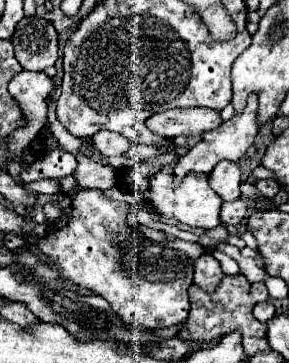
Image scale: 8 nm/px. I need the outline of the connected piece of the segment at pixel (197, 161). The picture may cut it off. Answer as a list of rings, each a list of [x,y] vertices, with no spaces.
[[[252,93],[248,97],[248,105],[244,107],[242,113],[234,115],[232,119],[224,121],[220,127],[212,129],[212,131],[206,131],[202,135],[202,141],[198,141],[194,147],[188,149],[188,153],[184,157],[180,157],[178,165],[176,165],[176,171],[174,171],[174,177],[176,181],[180,181],[188,171],[196,171],[196,173],[210,173],[218,161],[222,159],[230,159],[230,161],[238,161],[246,155],[248,147],[254,143],[254,137],[258,133],[258,121],[256,121],[256,115],[258,115],[258,95]]]

